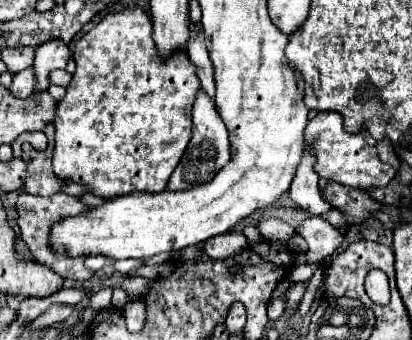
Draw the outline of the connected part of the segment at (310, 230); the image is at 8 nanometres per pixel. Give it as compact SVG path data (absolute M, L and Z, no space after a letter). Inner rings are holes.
M321 217L305 219L297 233L309 245L307 263L321 263L323 259L331 259L331 255L335 255L339 245L345 241L345 235Z

